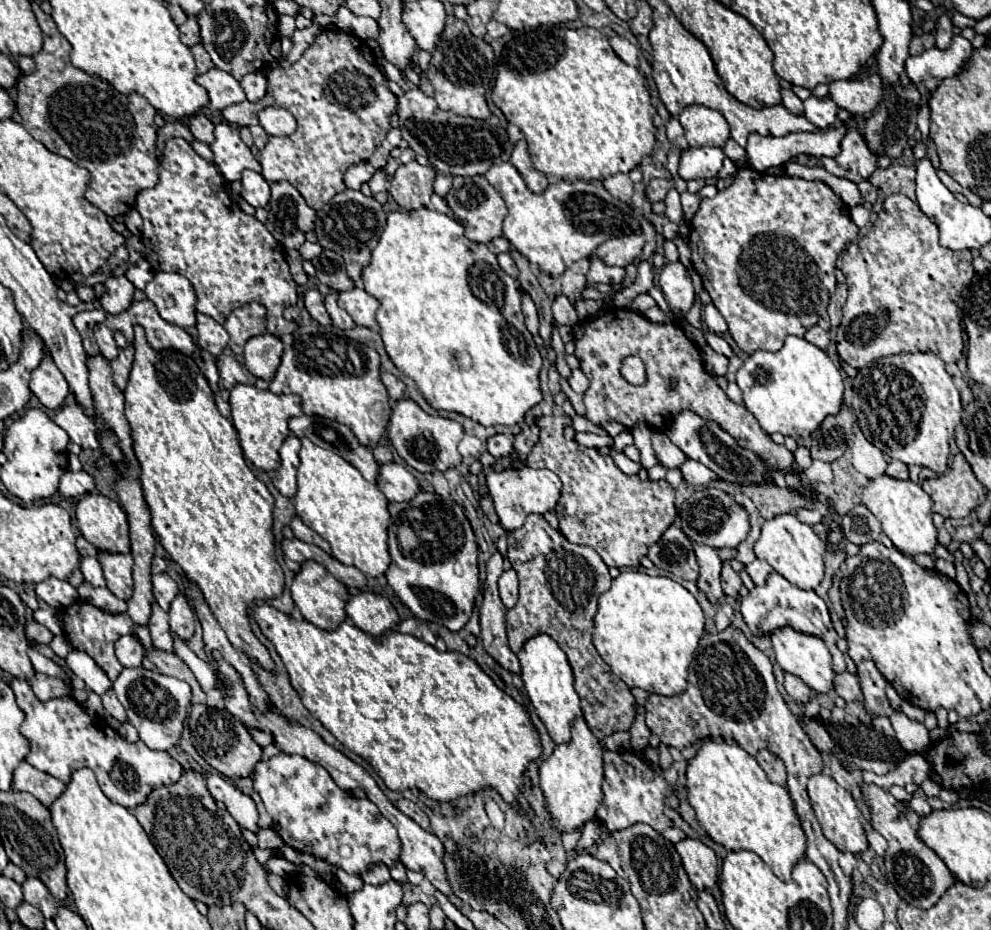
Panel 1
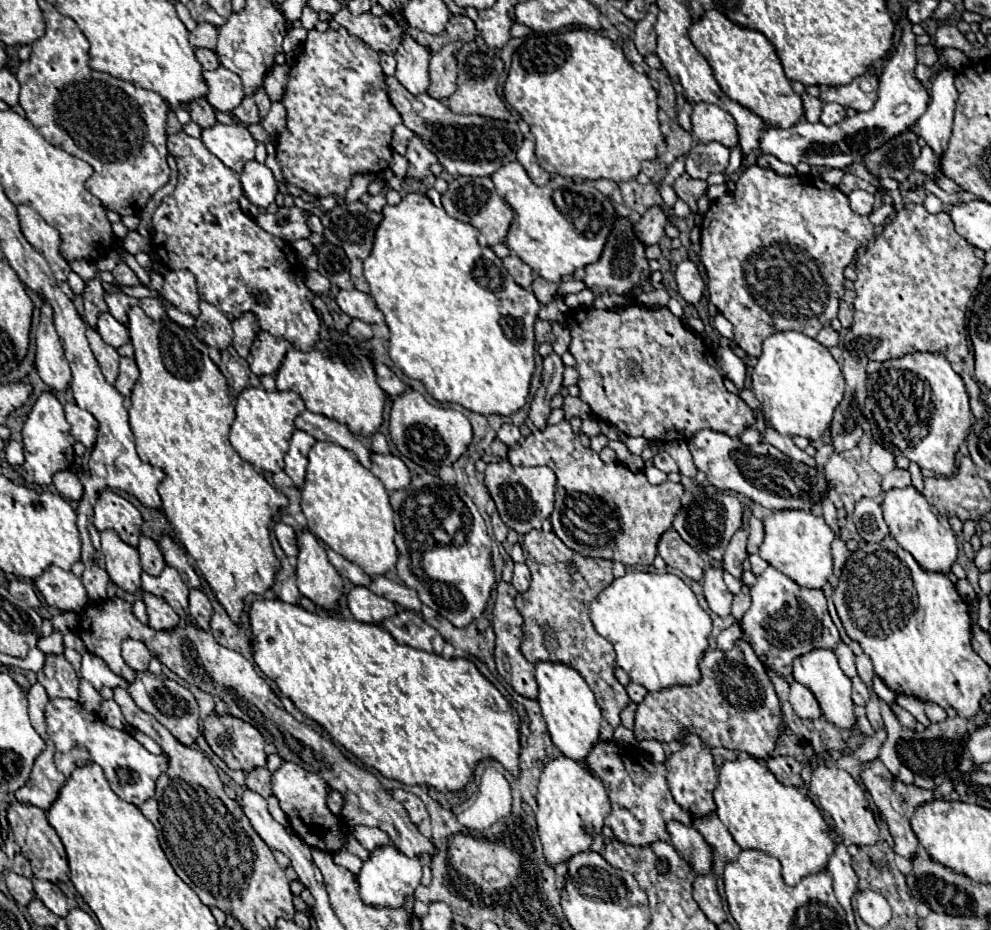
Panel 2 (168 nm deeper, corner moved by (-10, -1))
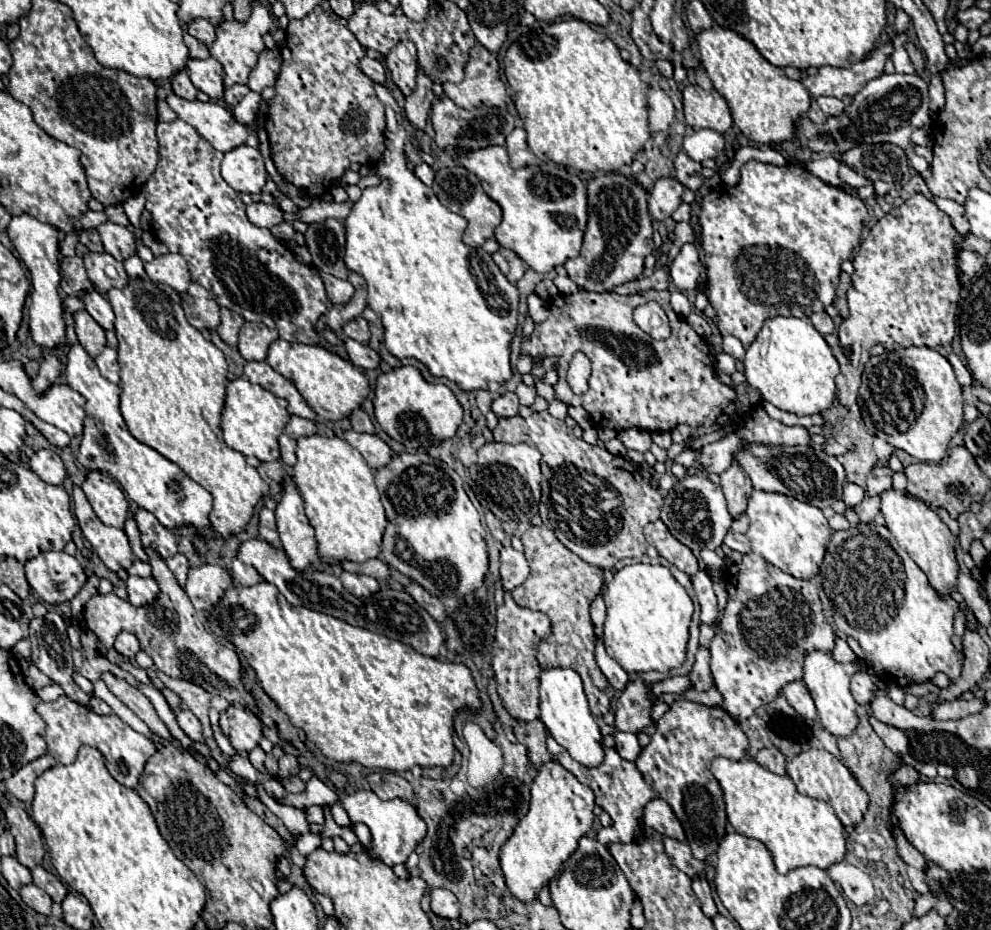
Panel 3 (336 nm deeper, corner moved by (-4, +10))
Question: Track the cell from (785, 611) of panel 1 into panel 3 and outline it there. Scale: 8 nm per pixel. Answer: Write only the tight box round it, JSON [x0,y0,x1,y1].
[710,553,836,723]

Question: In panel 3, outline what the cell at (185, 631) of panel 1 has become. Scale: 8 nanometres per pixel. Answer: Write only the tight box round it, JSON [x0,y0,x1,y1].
[184,563,230,613]

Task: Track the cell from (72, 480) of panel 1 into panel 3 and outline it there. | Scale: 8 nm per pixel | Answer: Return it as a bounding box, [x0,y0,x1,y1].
[30,449,66,485]

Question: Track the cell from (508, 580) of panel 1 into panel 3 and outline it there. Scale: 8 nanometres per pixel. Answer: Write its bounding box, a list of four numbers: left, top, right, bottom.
[500,547,530,591]

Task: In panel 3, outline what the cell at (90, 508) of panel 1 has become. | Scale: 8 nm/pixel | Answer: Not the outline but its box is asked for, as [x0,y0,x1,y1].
[82,471,130,529]

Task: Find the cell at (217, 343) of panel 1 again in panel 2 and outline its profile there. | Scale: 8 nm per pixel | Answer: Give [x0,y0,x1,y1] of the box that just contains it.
[196,302,234,350]

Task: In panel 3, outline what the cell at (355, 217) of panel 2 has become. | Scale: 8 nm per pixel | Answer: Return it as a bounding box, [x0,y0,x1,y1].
[340,271,367,323]

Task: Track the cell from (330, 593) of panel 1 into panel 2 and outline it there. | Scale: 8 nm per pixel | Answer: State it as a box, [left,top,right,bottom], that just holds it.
[296,528,344,612]

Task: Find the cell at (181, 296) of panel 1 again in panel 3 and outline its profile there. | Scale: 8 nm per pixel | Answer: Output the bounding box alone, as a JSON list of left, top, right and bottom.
[144,255,190,293]

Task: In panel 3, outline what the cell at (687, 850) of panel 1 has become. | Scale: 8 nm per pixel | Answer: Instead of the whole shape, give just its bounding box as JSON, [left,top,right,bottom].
[644,799,684,841]

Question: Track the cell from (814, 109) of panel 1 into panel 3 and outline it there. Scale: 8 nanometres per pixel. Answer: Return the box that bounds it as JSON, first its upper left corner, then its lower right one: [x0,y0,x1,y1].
[816,97,844,117]

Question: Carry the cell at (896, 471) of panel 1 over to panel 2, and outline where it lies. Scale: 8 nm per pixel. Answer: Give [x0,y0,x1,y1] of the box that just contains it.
[880,468,910,492]

